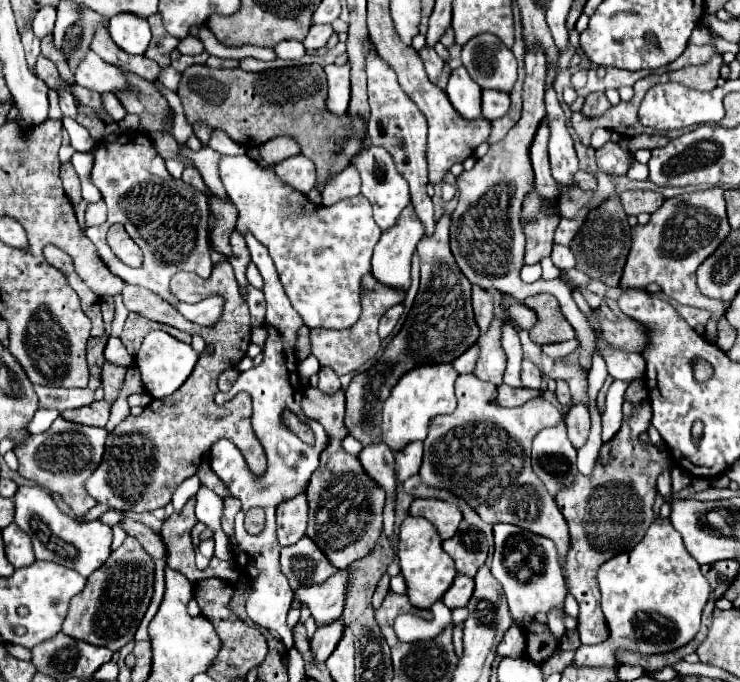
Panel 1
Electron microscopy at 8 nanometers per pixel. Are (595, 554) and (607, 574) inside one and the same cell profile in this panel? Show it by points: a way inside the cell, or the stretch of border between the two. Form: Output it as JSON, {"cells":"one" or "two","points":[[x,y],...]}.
{"cells":"two","points":[[609,629],[603,609],[601,608],[601,593],[597,584],[597,570],[607,560],[614,558],[616,555],[633,550],[645,537],[646,533]]}

